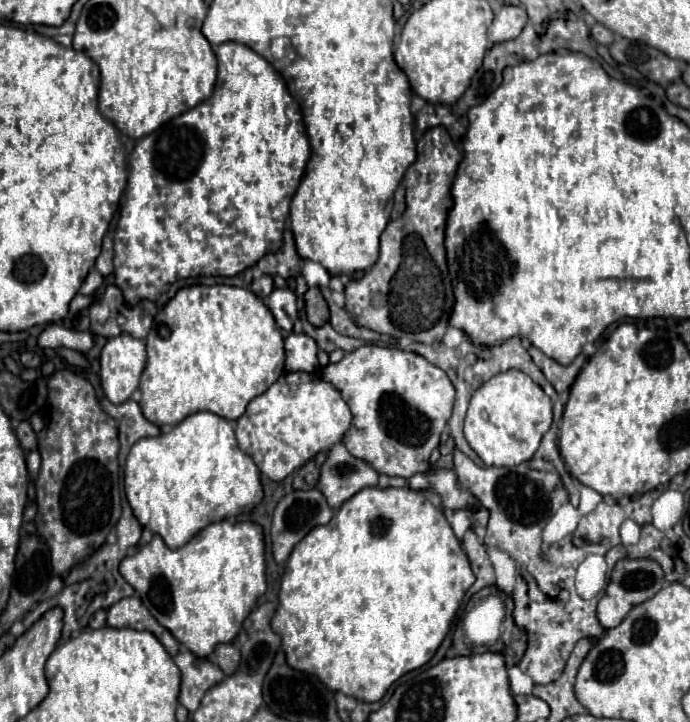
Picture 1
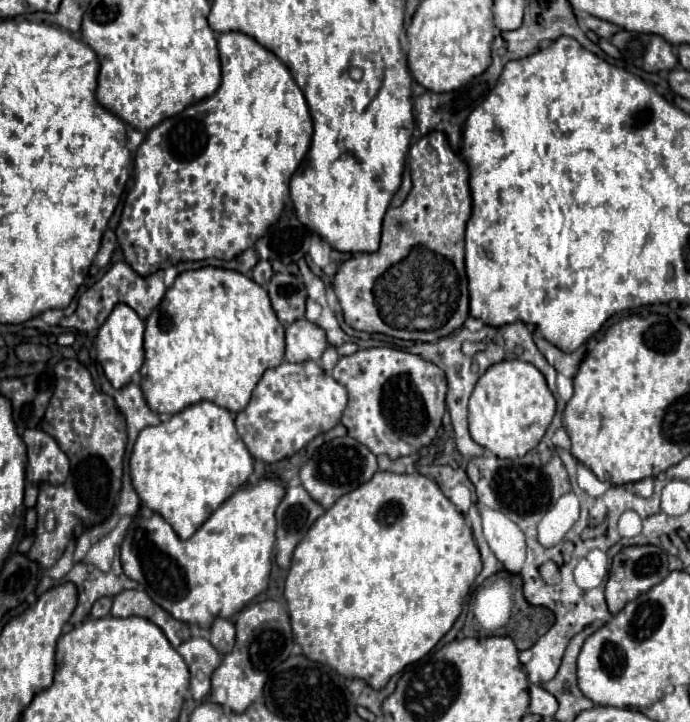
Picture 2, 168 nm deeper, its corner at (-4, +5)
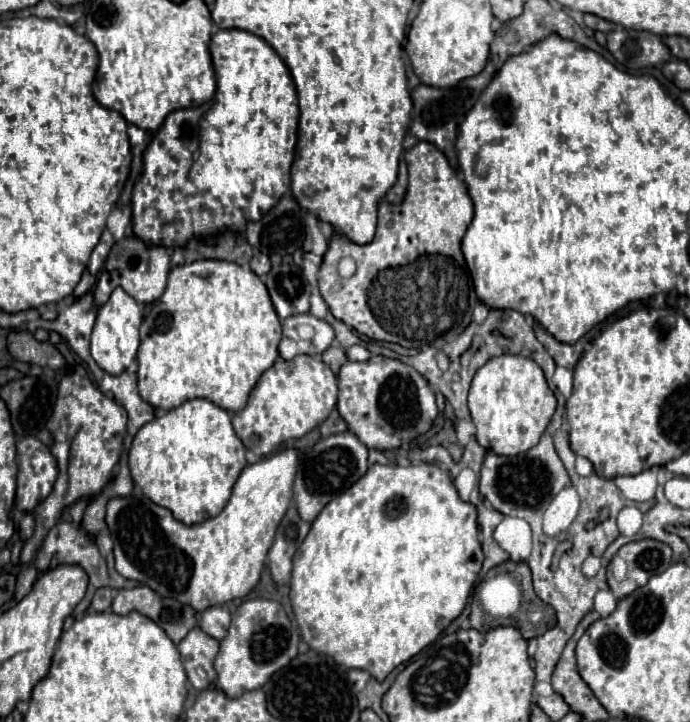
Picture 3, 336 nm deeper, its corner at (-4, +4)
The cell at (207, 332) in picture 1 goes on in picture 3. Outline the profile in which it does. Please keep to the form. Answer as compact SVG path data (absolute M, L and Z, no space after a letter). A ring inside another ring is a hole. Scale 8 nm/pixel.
M196 260L192 264L182 264L182 266L174 266L168 274L168 284L164 294L152 302L146 312L144 312L144 320L140 326L140 348L138 348L138 390L142 400L146 400L148 404L152 404L154 408L164 408L164 410L172 410L176 406L180 406L186 400L192 398L206 398L210 402L214 402L216 406L224 408L224 410L232 410L238 412L246 406L248 402L248 394L254 388L254 384L258 382L258 378L276 362L278 358L278 342L282 338L282 326L280 326L280 318L274 312L274 306L270 304L270 296L268 290L264 286L264 282L248 268L242 268L236 262L226 262L226 260Z

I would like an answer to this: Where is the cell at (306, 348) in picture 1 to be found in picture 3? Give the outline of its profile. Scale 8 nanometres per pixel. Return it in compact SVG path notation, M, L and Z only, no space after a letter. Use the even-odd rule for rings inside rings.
M310 312L282 320L282 328L284 334L278 346L278 354L284 360L292 360L298 354L320 356L334 340L332 326Z

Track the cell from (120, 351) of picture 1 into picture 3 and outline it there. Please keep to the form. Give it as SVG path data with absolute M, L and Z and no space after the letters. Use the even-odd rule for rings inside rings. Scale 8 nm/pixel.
M120 286L114 288L108 302L104 302L98 308L96 324L94 324L94 330L92 330L92 336L90 336L92 358L96 360L96 364L102 370L116 376L130 366L130 362L136 358L136 350L138 350L138 344L140 344L140 338L138 338L140 322L142 322L142 310L140 310L138 302L130 294L126 294L124 288L120 288Z

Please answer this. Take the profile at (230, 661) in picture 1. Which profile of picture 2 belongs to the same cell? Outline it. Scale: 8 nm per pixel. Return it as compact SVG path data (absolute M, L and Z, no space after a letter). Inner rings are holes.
M216 619L210 629L210 643L218 653L230 653L234 649L236 629L234 623L228 619Z

